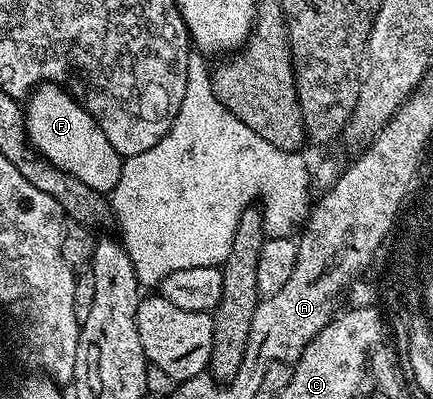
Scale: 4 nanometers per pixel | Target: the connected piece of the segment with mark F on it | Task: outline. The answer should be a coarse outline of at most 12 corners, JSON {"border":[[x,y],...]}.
{"border":[[56,84],[23,109],[30,146],[52,166],[112,192],[121,154]]}

